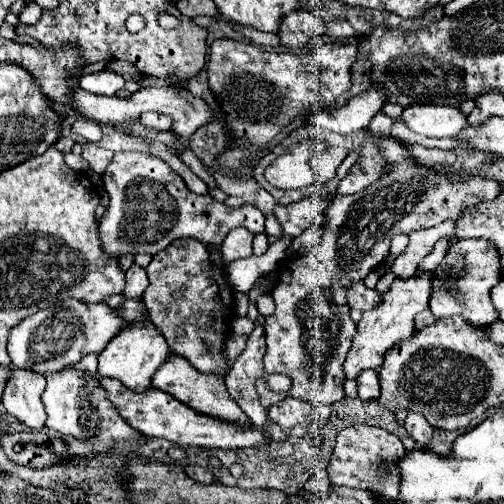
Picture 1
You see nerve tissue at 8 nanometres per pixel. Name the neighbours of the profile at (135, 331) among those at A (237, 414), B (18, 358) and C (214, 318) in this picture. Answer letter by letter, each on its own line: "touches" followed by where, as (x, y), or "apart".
A: touches (158, 370)
B: touches (119, 331)
C: touches (155, 326)

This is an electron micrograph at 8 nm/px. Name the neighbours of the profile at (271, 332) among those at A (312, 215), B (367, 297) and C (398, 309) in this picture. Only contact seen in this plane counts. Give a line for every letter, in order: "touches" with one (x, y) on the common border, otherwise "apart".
A: touches (325, 211)
B: touches (347, 291)
C: touches (348, 352)

